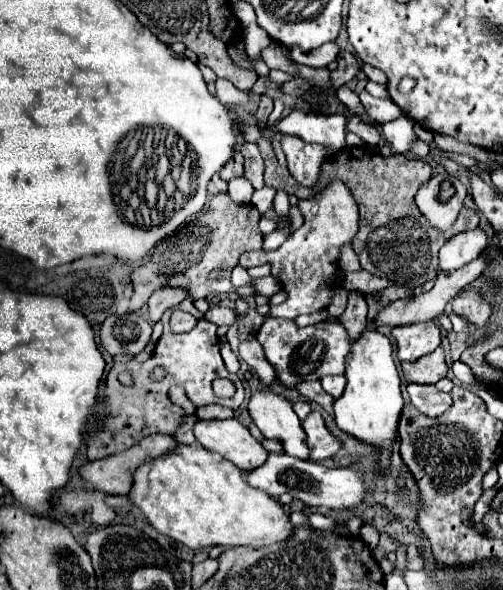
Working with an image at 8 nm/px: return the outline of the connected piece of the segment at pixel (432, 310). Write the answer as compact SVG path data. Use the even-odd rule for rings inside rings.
M481 255L481 257L477 257L475 261L467 263L465 267L457 269L457 271L449 271L449 273L439 271L439 275L437 275L437 279L435 279L435 287L433 287L431 291L427 291L427 293L423 293L423 295L419 295L419 297L411 295L411 297L403 297L403 299L397 299L397 301L393 301L393 303L383 305L383 307L379 309L379 313L377 313L377 317L375 317L371 323L373 323L375 327L381 327L381 325L391 325L391 327L395 327L395 325L409 325L409 323L419 323L419 321L435 319L437 315L443 313L445 305L447 305L459 291L463 291L467 285L471 285L471 283L481 275L481 271L485 269L485 263L487 263L485 257Z

